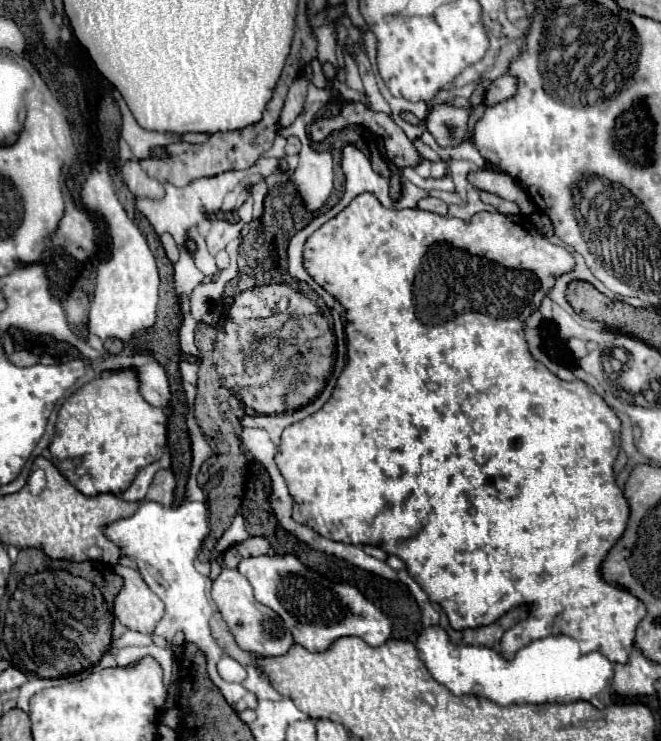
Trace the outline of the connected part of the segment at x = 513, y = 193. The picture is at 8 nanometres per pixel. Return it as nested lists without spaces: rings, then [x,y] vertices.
[[[482,169],[482,171],[476,171],[474,175],[478,175],[478,185],[482,191],[494,193],[508,201],[516,201],[524,215],[534,213],[536,207],[532,205],[532,201],[524,193],[524,189],[514,179],[510,179],[506,173],[496,171],[496,169]]]

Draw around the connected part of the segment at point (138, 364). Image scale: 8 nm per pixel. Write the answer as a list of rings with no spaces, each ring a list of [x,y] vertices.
[[[128,355],[128,357],[110,357],[104,359],[102,363],[94,365],[96,371],[104,371],[104,369],[122,369],[122,367],[132,367],[138,371],[140,377],[140,393],[142,397],[160,409],[168,409],[170,407],[170,385],[168,385],[168,377],[166,371],[162,369],[162,365],[150,357],[150,355]]]

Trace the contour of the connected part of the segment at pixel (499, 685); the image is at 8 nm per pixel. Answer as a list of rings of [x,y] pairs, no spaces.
[[[428,627],[418,633],[416,647],[428,673],[444,685],[452,695],[476,695],[486,697],[498,705],[522,705],[522,703],[572,703],[588,701],[596,709],[610,705],[610,685],[614,665],[600,653],[582,655],[578,643],[566,635],[552,635],[518,651],[518,663],[506,661],[500,653],[486,647],[466,647],[448,641],[448,635],[440,627]]]

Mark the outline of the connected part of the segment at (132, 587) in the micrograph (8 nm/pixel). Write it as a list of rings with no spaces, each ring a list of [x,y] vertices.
[[[116,565],[114,571],[124,579],[124,587],[114,601],[114,615],[122,625],[140,633],[150,633],[164,615],[164,603],[150,591],[136,569]]]

